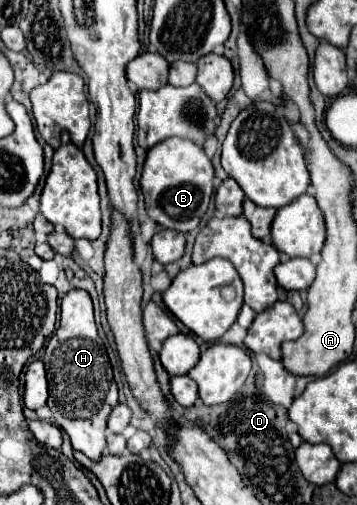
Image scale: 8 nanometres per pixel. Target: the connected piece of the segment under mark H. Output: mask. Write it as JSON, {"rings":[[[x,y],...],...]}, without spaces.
{"rings":[[[69,291],[61,301],[61,323],[59,329],[47,343],[43,363],[49,377],[49,409],[55,425],[65,431],[71,439],[71,447],[81,451],[93,461],[105,451],[105,429],[107,417],[113,405],[119,401],[117,383],[113,381],[113,369],[99,339],[97,325],[93,319],[93,303],[87,291]]]}

